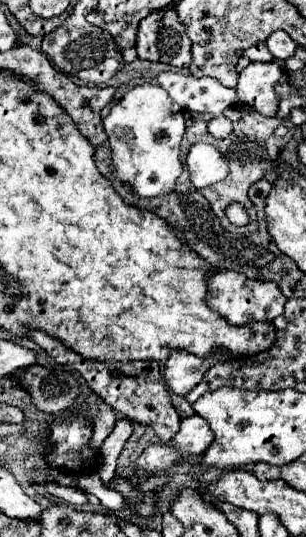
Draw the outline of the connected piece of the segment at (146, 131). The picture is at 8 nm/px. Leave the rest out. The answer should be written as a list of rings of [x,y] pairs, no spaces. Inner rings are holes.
[[[138,85],[128,89],[122,99],[104,117],[104,131],[108,135],[118,179],[128,183],[140,197],[158,197],[162,193],[174,191],[176,179],[182,173],[180,163],[180,141],[184,135],[184,115],[182,107],[170,99],[170,95],[160,85]]]

